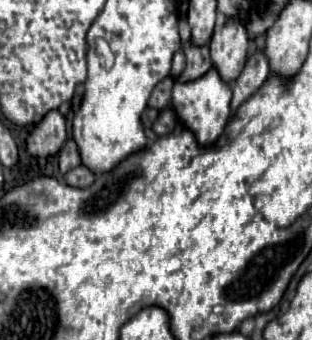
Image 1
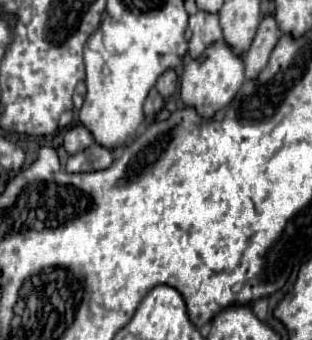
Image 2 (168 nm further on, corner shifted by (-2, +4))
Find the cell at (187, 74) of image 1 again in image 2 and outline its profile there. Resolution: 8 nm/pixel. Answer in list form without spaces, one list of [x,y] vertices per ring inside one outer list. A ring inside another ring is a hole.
[[[197,10],[193,16],[189,16],[189,28],[193,32],[193,38],[189,42],[189,56],[199,58],[209,42],[217,42],[223,38],[219,14],[209,14],[205,10]]]

